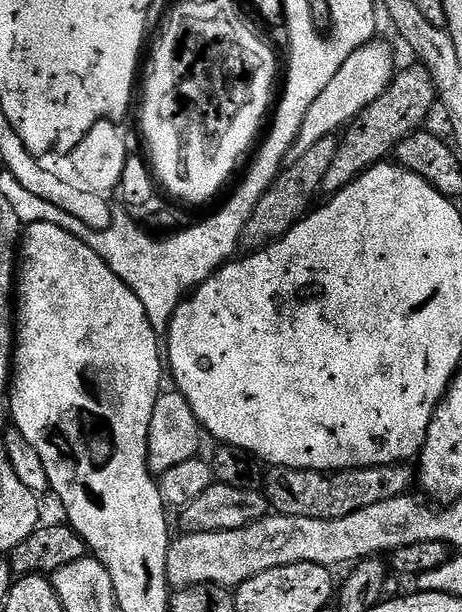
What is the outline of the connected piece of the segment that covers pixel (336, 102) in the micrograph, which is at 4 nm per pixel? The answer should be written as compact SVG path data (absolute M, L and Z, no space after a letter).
M370 42L355 50L339 66L335 78L331 79L327 88L323 90L321 96L315 100L306 114L300 132L300 143L308 146L319 142L325 136L332 136L338 130L352 125L353 119L375 103L392 84L395 77L395 67L393 68L393 52L385 44Z

